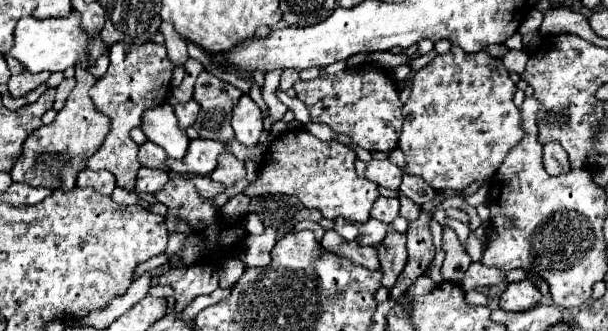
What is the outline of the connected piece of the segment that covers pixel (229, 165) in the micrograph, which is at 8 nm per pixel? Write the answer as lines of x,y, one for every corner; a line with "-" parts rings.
229,151
221,153
221,157
217,161
217,169
213,169
213,173
211,173
211,179
213,181
221,181
225,187
229,187
229,185
233,185
235,181
239,181
243,177
245,177
243,161
239,161

